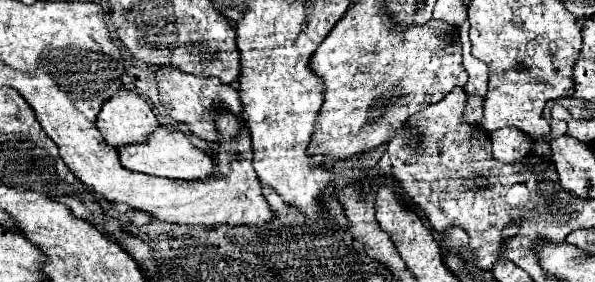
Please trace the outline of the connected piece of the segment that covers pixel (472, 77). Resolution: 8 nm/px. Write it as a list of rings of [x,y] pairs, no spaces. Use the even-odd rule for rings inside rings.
[[[465,21],[459,28],[459,39],[462,45],[462,65],[468,71],[468,83],[464,85],[466,93],[470,97],[480,97],[484,99],[488,90],[489,70],[488,66],[476,59],[471,53],[471,43],[469,39],[469,21]]]

